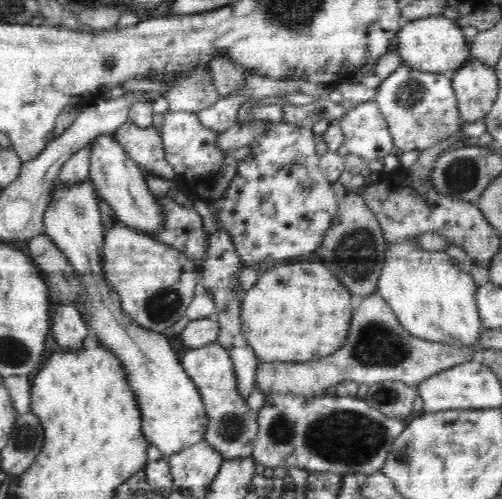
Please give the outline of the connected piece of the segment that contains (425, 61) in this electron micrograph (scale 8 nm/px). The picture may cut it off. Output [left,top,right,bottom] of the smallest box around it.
[396,16,471,75]

